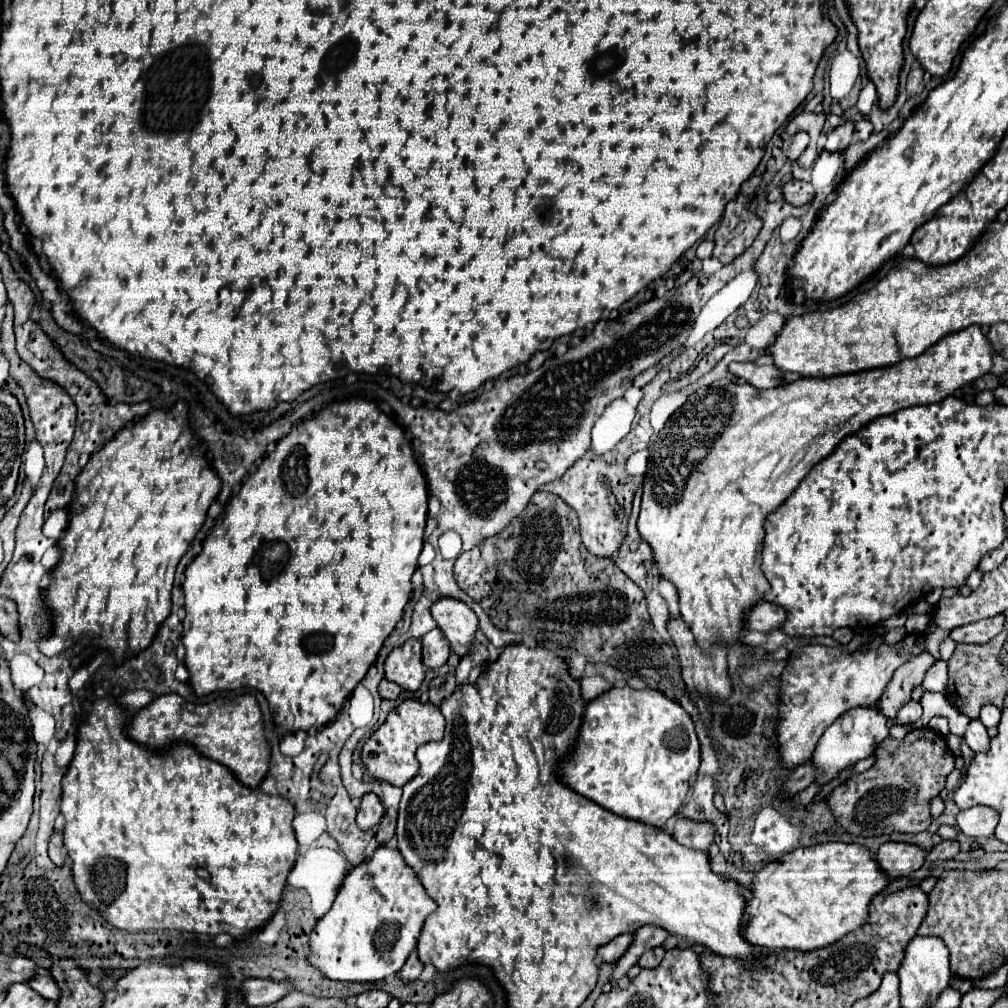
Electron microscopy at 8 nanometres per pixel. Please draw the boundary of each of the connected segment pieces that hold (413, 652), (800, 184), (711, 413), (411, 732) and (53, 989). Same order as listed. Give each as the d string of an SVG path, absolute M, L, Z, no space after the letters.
M408 639L400 647L392 649L384 663L386 679L398 683L404 689L416 691L424 681L422 643L420 639Z
M788 181L784 187L782 187L782 193L784 193L784 201L788 201L790 205L796 205L796 207L802 207L802 205L808 205L812 199L814 199L814 189L810 183L804 183L804 181Z
M978 325L966 327L964 331L946 335L940 343L936 343L934 347L930 347L926 353L912 357L912 359L902 359L896 365L890 367L878 367L878 369L866 369L866 371L858 371L858 373L850 373L850 375L836 375L836 377L826 377L826 379L798 379L794 383L786 383L784 387L774 387L774 389L758 389L750 383L734 383L734 381L724 381L724 383L716 383L710 387L700 387L698 391L706 391L708 395L716 397L716 403L698 403L692 407L686 407L686 403L668 419L668 423L664 425L664 429L652 437L650 441L650 457L648 457L648 471L644 477L644 495L642 495L642 511L638 517L638 533L640 537L652 547L654 553L654 563L658 567L660 577L664 577L666 581L670 581L680 597L680 615L686 621L686 625L690 627L690 631L696 637L696 643L702 651L712 651L718 645L724 645L726 649L740 649L744 653L744 663L752 665L752 663L760 663L760 659L754 657L754 653L750 651L748 645L744 645L740 641L742 633L744 633L744 621L746 621L746 613L758 605L760 601L764 601L764 595L770 591L770 585L766 583L760 565L762 565L762 541L764 541L764 521L768 513L774 513L776 507L780 507L800 485L800 481L808 475L808 471L824 457L828 457L834 447L848 435L860 431L864 425L868 425L872 419L880 417L880 415L890 415L896 413L900 409L906 407L914 407L914 405L930 405L936 401L942 401L944 397L952 395L956 389L974 383L976 379L980 379L982 375L986 375L992 369L992 357L994 357L994 347L988 341L988 337L982 333L982 329Z
M406 699L402 701L394 713L386 717L386 721L380 725L378 731L372 733L372 737L362 747L362 765L374 777L376 781L386 781L396 787L404 787L412 775L418 771L416 763L416 749L430 741L440 741L444 735L444 715L440 713L440 707L434 703L420 703L418 699Z
M36 975L36 979L30 981L30 987L46 999L52 999L52 1001L60 999L60 987L52 975Z

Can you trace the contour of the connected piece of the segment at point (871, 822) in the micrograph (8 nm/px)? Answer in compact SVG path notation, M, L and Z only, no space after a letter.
M924 727L910 731L904 739L886 737L874 751L874 765L858 775L850 775L844 783L840 783L828 797L828 803L836 815L836 821L854 835L872 837L872 835L890 835L894 831L902 833L918 833L930 827L932 815L930 815L930 801L940 795L944 789L946 777L954 771L954 753L948 749L942 735L936 735L936 731Z

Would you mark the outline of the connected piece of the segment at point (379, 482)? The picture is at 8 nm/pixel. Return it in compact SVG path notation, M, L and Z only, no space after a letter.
M360 397L343 401L335 401L327 404L326 407L324 407L318 415L314 415L312 419L306 419L306 421L302 421L302 423L294 425L294 427L292 427L292 431L290 431L284 439L280 439L280 441L278 441L276 449L274 449L268 457L264 457L264 461L258 465L258 469L256 469L254 473L250 473L250 475L248 475L248 479L246 479L246 481L242 483L242 487L240 487L240 493L236 493L236 495L228 501L228 505L226 505L224 513L218 517L216 525L212 527L210 535L206 537L206 541L204 541L204 545L202 545L200 555L198 555L198 557L188 565L188 569L186 569L186 579L184 579L184 585L182 585L182 589L184 589L184 597L186 597L186 603L184 603L186 617L184 617L184 621L182 621L182 623L184 623L182 643L184 643L184 649L186 649L184 665L186 665L186 667L188 667L188 671L190 671L190 683L192 683L194 691L196 691L196 695L208 695L208 693L212 693L212 691L224 691L224 689L236 689L236 687L248 685L248 687L254 687L254 689L258 689L258 691L262 691L262 693L266 695L266 699L268 699L268 703L270 703L270 707L272 707L272 713L274 713L274 721L276 721L276 725L280 725L286 733L288 733L288 731L298 731L298 729L308 731L310 727L324 727L326 723L330 723L330 721L338 715L338 711L342 709L344 699L354 691L354 687L364 679L364 675L366 675L368 667L376 661L378 651L380 651L380 647L382 647L384 639L392 633L392 629L396 627L396 623L402 619L404 605L408 603L408 599L410 599L410 591L412 591L412 583L410 583L410 579L412 579L412 573L416 571L418 555L420 555L422 545L424 545L426 519L428 519L428 483L426 483L424 473L422 473L422 469L420 469L420 465L418 465L418 461L416 461L416 457L414 457L414 449L412 449L410 437L406 435L406 431L404 431L404 427L402 427L400 423L396 423L392 417L388 417L388 415L380 409L377 402Z

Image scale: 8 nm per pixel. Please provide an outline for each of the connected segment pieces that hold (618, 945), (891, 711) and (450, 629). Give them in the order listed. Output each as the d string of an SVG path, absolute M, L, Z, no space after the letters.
M618 935L616 939L608 941L606 945L598 947L598 961L604 963L614 963L616 959L620 959L620 955L624 955L624 951L628 949L628 943L632 943L632 935Z
M924 651L920 655L916 655L916 659L910 659L908 663L904 663L892 677L892 683L886 687L884 695L880 697L878 707L886 713L888 719L894 719L894 715L898 713L898 709L910 701L910 693L916 685L922 683L924 673L934 665L934 657Z
M442 597L432 605L432 617L450 641L450 647L460 657L468 653L474 631L478 629L476 613L460 599Z

